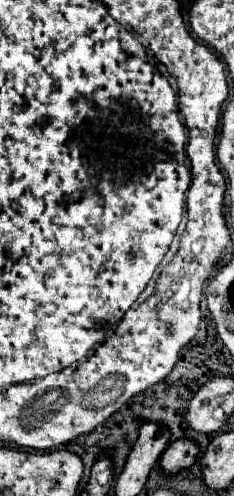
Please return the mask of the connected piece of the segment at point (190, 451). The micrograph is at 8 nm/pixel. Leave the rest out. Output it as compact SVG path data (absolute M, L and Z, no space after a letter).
M181 437L177 441L173 441L161 455L159 463L165 469L165 473L177 473L181 469L187 469L195 463L199 455L199 445L193 439Z

